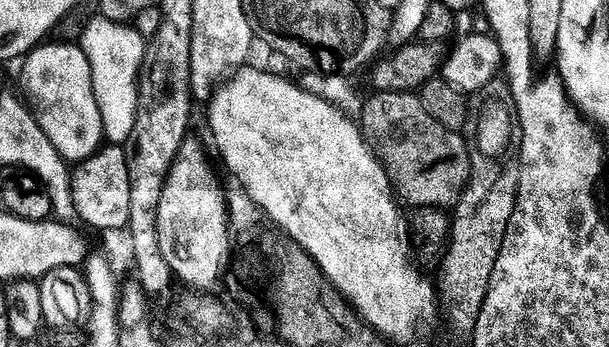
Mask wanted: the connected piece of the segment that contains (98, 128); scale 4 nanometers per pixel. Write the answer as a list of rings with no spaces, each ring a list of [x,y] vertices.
[[[45,42],[29,52],[24,64],[24,84],[40,103],[40,125],[68,162],[88,160],[106,141],[104,109],[100,106],[98,81],[83,47]]]

